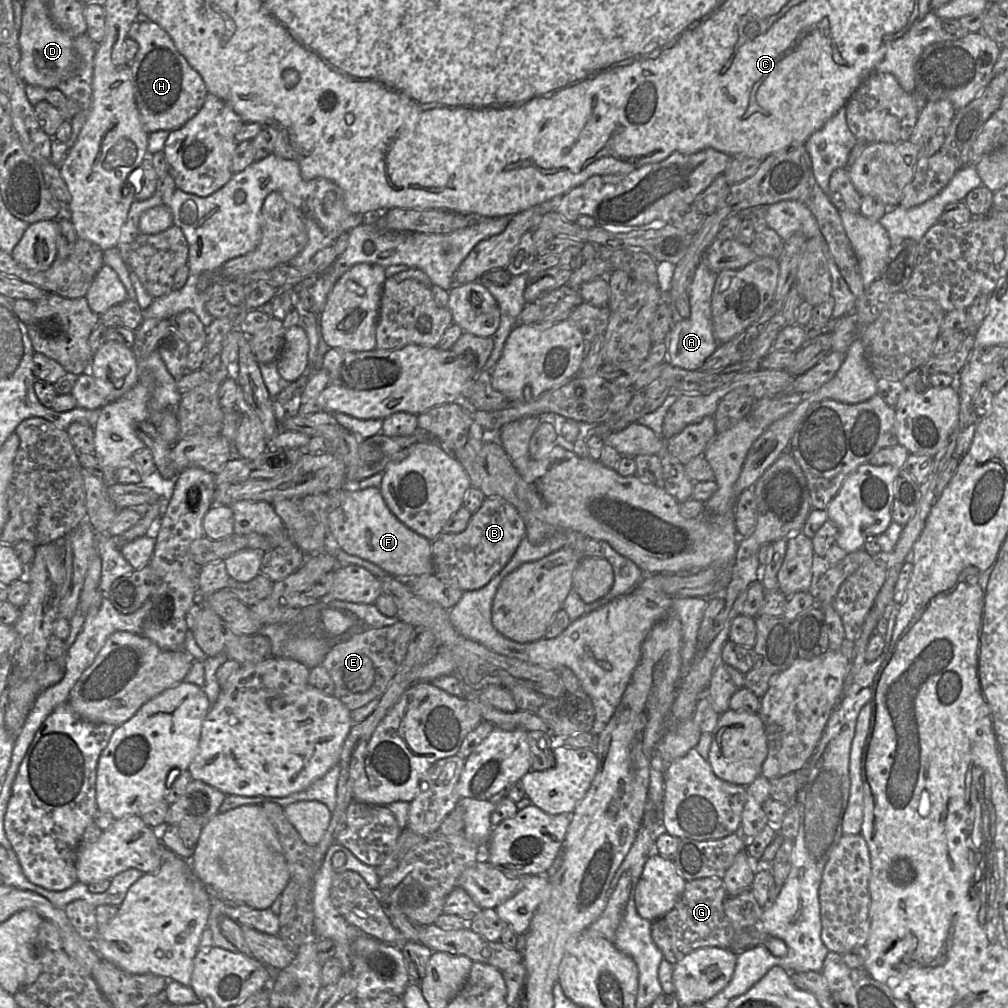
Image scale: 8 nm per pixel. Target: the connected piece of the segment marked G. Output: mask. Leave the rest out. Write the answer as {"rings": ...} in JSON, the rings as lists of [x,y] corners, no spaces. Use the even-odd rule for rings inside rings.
{"rings":[[[717,877],[685,883],[674,907],[652,922],[651,937],[668,962],[675,965],[687,954],[704,947],[730,949],[737,931],[724,913],[727,896],[723,880]]]}

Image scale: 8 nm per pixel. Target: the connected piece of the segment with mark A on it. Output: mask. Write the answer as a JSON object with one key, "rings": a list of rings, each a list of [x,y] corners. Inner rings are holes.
{"rings":[[[704,254],[698,264],[689,287],[690,316],[681,318],[674,323],[670,330],[667,342],[667,361],[676,367],[685,370],[699,370],[704,362],[717,349],[719,343],[712,330],[712,292],[718,273],[714,272],[704,260]]]}

